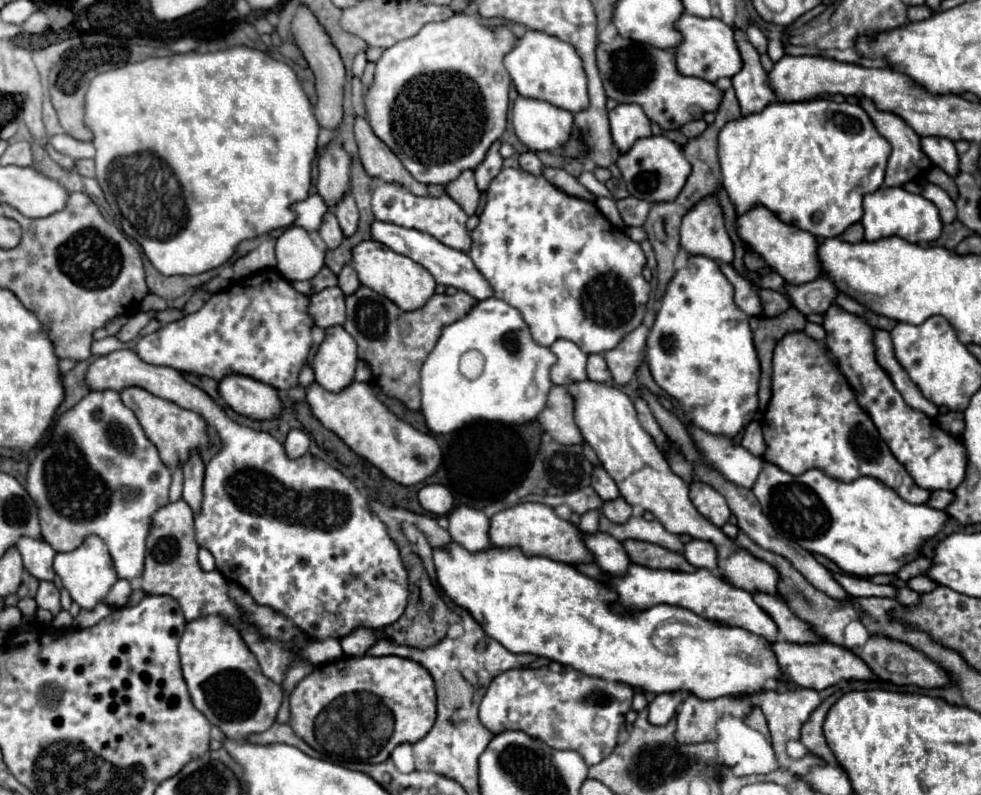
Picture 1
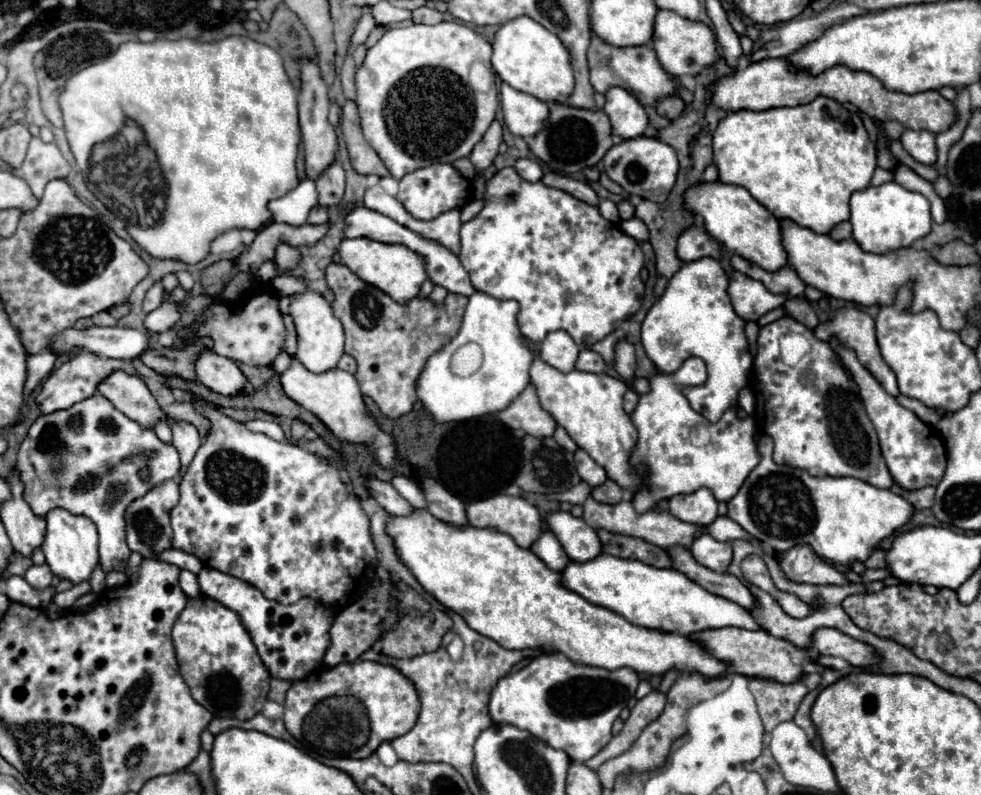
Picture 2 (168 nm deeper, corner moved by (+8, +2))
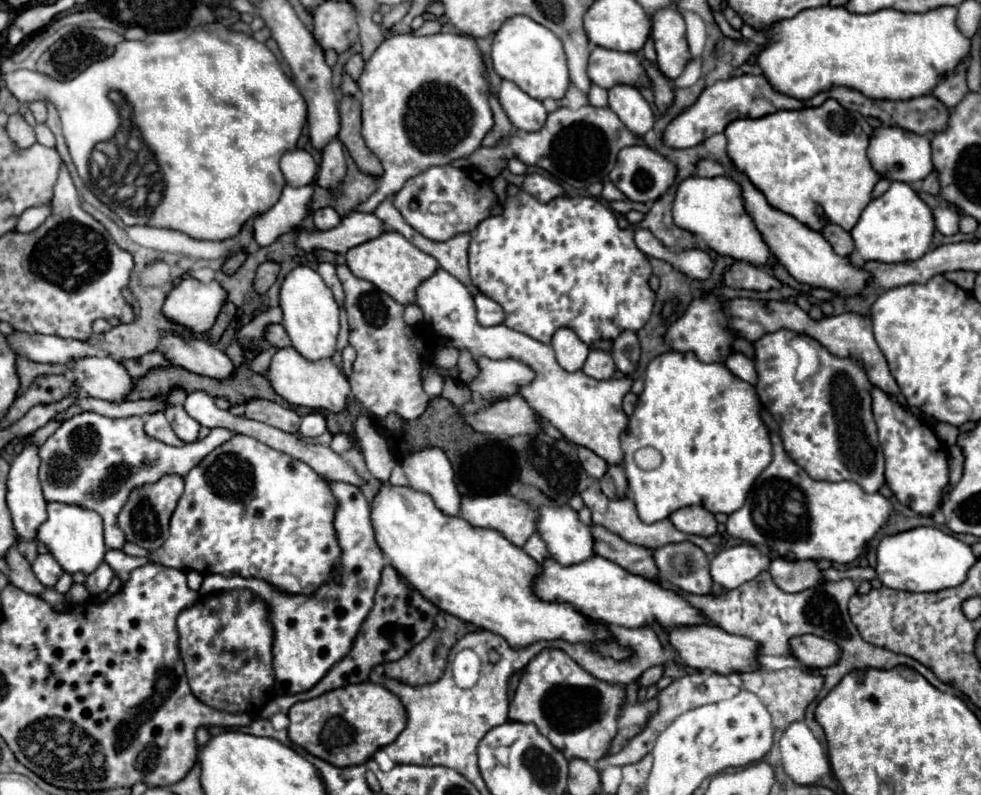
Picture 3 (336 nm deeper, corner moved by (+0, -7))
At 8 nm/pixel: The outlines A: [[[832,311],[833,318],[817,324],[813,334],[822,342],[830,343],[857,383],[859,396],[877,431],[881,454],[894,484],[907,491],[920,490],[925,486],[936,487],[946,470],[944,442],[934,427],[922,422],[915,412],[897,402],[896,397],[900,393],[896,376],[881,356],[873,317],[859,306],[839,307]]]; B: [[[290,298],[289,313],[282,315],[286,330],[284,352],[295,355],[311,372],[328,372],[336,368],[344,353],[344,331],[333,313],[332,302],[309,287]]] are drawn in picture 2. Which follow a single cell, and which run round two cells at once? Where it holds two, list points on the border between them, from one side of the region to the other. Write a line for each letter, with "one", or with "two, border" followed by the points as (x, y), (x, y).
A: two, border (830, 342), (833, 338), (842, 346), (848, 347), (874, 379), (890, 395), (895, 397)
B: two, border (289, 313), (288, 315), (296, 331), (296, 352), (293, 354)

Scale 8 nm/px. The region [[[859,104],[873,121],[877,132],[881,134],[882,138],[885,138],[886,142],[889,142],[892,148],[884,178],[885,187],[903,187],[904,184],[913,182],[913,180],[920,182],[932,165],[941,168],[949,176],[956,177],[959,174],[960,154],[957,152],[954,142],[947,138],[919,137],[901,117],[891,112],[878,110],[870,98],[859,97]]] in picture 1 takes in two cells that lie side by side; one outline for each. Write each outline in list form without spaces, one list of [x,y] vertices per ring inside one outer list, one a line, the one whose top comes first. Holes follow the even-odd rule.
[[[859,97],[859,104],[873,121],[877,132],[881,134],[882,138],[885,138],[886,142],[889,142],[892,148],[884,178],[885,187],[903,187],[907,182],[913,182],[913,180],[920,182],[923,180],[923,175],[932,168],[932,162],[922,150],[921,137],[897,114],[878,110],[870,98]]]
[[[921,137],[923,152],[935,165],[949,176],[956,177],[959,174],[959,153],[955,148],[954,142],[947,138],[940,137]]]

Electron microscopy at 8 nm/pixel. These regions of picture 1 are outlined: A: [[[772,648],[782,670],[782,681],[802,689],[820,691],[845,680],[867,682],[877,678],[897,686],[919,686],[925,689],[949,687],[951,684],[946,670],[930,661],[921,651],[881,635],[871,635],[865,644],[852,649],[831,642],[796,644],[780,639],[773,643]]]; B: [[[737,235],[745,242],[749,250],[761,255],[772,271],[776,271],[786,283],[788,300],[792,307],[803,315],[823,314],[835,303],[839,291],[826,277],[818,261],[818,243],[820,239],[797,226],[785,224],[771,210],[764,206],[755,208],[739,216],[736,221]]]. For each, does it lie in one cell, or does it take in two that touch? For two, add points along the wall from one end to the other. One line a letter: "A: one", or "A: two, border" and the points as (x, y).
A: two, border (852, 649), (864, 662), (877, 677)
B: two, border (823, 275), (798, 285), (786, 283)

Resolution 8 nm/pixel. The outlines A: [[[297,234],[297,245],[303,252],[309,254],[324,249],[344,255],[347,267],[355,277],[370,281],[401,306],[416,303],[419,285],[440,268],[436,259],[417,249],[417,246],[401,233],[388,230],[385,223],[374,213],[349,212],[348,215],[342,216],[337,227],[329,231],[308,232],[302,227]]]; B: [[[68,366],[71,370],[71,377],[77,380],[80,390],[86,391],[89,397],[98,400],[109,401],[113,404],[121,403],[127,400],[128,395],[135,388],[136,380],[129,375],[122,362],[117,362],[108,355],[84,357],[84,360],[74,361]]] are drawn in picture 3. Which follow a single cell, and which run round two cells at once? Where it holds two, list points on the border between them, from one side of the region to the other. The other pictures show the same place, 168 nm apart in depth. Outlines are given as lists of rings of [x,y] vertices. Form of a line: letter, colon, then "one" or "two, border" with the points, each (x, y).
A: two, border (388, 230), (385, 230), (375, 238), (353, 246), (345, 255)
B: one

